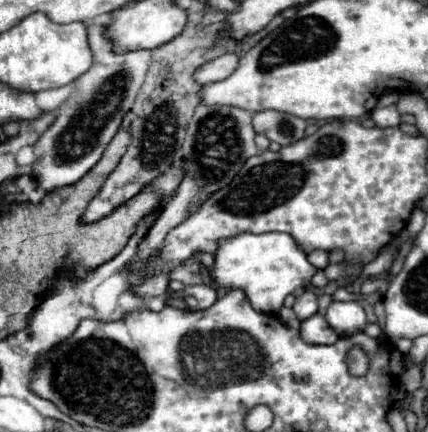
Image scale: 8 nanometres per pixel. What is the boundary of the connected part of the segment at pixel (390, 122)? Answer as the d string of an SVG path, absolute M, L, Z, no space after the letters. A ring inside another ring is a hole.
M385 106L385 108L375 108L371 112L371 118L379 128L389 128L389 126L399 126L401 116L397 114L395 106Z

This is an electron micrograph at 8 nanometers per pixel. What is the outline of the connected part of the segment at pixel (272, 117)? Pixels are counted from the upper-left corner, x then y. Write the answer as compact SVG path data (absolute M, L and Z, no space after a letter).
M261 110L253 114L253 130L281 146L289 146L301 140L305 134L305 126L307 126L305 120L285 114L285 112Z

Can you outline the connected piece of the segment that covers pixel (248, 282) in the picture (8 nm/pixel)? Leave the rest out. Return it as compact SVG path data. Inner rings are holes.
M267 232L267 234L239 234L235 238L221 240L215 254L215 268L211 276L223 288L241 288L245 290L249 302L255 310L265 314L277 314L283 306L283 300L311 284L311 278L317 274L317 268L309 262L307 252L291 234Z

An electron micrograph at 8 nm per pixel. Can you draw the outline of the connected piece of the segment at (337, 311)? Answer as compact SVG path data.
M331 302L325 314L329 326L337 330L339 336L351 336L355 332L363 332L367 326L365 310L359 302Z

